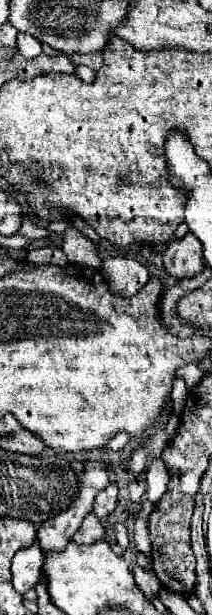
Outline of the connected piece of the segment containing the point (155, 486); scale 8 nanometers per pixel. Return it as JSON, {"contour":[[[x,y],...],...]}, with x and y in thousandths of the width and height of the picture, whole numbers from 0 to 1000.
{"contour":[[[731,746],[712,753],[712,759],[684,769],[684,782],[693,782],[693,811],[712,818],[741,818],[797,789],[797,763],[769,746]]]}

